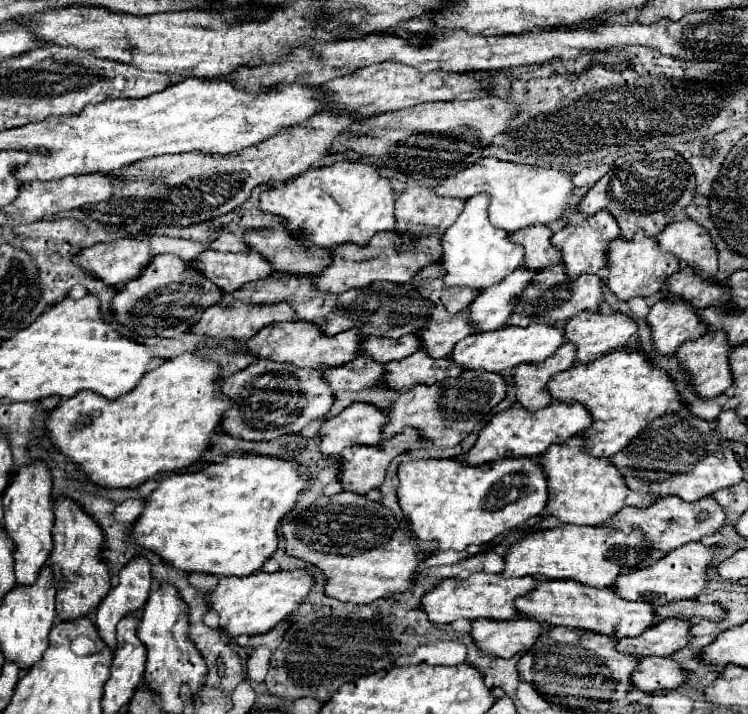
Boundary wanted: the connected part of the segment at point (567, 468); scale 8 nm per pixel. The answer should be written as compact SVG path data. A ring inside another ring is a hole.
M572 436L564 444L552 444L552 448L540 456L540 464L546 470L550 488L550 498L542 514L556 516L564 524L600 526L626 506L652 506L654 502L654 496L630 490L620 470L608 458L592 456L584 436Z

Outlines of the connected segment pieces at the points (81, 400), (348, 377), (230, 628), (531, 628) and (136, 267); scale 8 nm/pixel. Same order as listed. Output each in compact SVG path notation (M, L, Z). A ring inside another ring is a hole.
M192 352L180 354L152 368L138 388L116 400L108 400L90 390L62 400L52 410L46 422L46 430L56 448L76 462L92 482L104 488L134 488L144 484L144 480L154 478L156 474L188 468L208 452L210 438L220 428L222 414L230 408L230 400L224 400L218 388L220 372L222 366L210 358L206 360Z
M364 354L348 364L326 368L324 374L328 376L334 390L366 390L378 386L380 380L384 380L386 368Z
M280 570L280 572L256 572L246 578L228 576L220 578L218 588L208 598L210 606L220 616L220 628L224 628L230 636L240 634L264 634L286 620L294 610L300 608L302 600L314 588L314 578L306 570Z
M478 618L470 634L484 654L510 658L518 652L528 652L544 630L550 630L550 624L534 618L516 618L512 622Z
M140 236L100 242L90 248L84 248L76 256L76 264L116 288L126 284L128 280L142 276L150 260L150 242Z

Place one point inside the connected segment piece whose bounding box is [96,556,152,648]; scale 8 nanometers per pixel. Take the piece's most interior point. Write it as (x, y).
(132, 591)

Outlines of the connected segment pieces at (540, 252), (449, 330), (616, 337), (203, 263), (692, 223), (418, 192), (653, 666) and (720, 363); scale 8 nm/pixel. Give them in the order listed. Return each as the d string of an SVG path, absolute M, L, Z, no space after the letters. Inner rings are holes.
M532 224L512 234L512 240L524 244L524 266L544 270L562 260L562 252L550 242L552 230L544 224Z
M442 304L434 306L428 324L422 328L422 348L432 358L450 356L456 342L474 334L474 328L466 314L468 310L450 316Z
M580 312L580 316L568 320L566 332L568 340L578 346L578 360L590 362L612 350L626 348L630 336L636 336L638 324L622 312Z
M208 248L192 266L200 268L200 272L216 282L224 292L236 292L248 282L272 276L272 264L252 250L234 254Z
M684 218L668 224L658 236L658 244L664 252L678 256L680 260L688 262L690 268L702 272L702 278L710 280L716 276L718 248L706 228L700 226L696 220Z
M432 186L406 188L396 200L396 232L410 232L414 236L426 236L428 232L446 232L460 212L466 200L438 196Z
M646 656L640 662L640 668L636 668L636 672L632 674L632 684L644 692L674 690L682 686L688 678L690 672L686 672L674 658Z
M714 330L698 340L684 342L676 356L692 372L692 384L704 398L718 396L732 386L728 354L732 344L724 330Z

